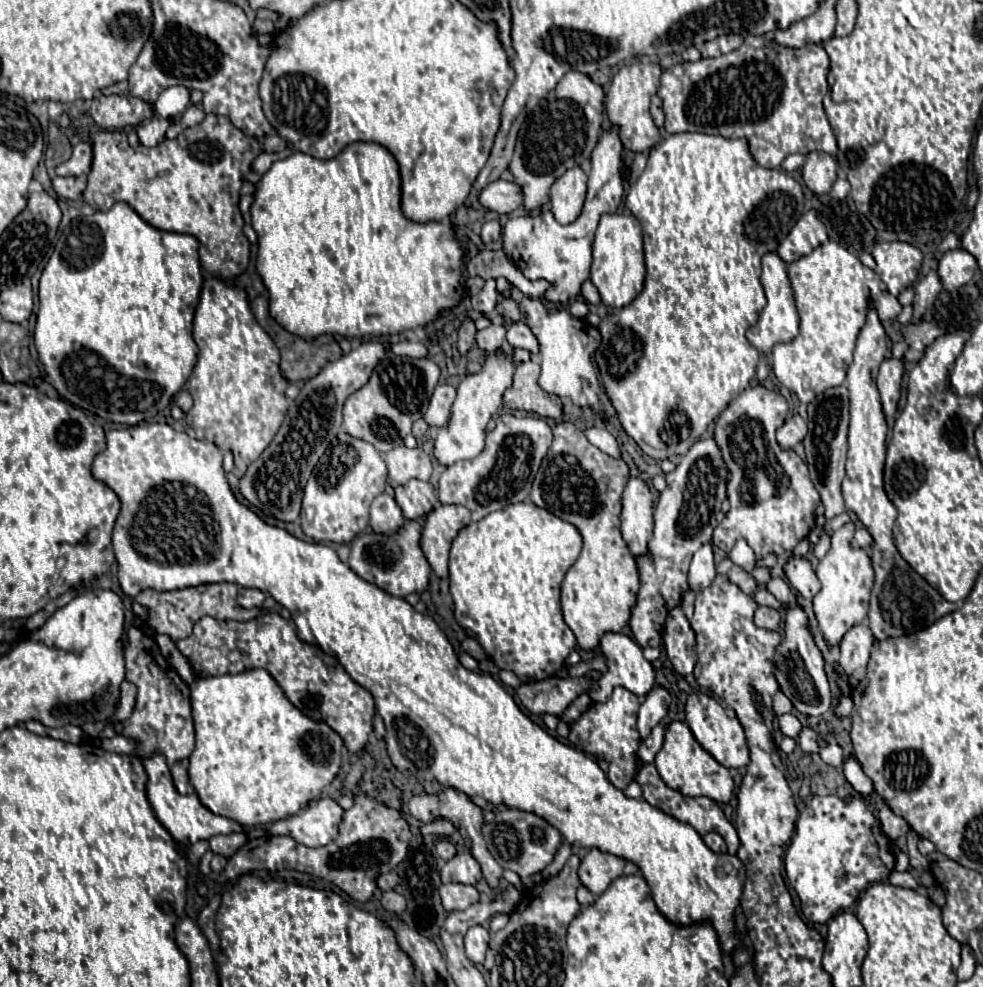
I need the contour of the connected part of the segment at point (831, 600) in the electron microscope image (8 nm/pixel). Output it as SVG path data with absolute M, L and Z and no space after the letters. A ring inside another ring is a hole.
M848 522L832 534L830 550L816 568L816 576L822 588L814 596L814 614L830 646L840 644L842 634L846 634L850 626L864 622L868 616L868 602L870 602L870 592L874 584L874 568L872 568L870 556L862 548L852 548L852 538L854 538L854 524Z

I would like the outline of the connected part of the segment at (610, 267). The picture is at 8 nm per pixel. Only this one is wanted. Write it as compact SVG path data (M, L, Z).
M602 214L594 242L592 242L592 274L590 280L600 292L600 298L610 308L622 308L630 304L644 286L644 250L642 250L642 228L638 218L632 214Z

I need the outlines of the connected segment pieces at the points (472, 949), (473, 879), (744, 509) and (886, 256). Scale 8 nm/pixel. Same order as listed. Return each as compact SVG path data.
M472 926L464 936L464 946L466 946L466 956L474 964L482 964L484 954L488 950L488 930L484 926Z
M470 852L456 854L452 860L448 860L442 870L440 878L444 884L448 882L460 882L460 884L476 884L482 878L480 864L474 860Z
M758 384L738 394L716 420L714 440L732 472L730 510L714 528L714 544L720 550L730 552L734 542L744 538L756 558L770 552L782 554L806 538L814 526L814 506L820 502L820 494L810 482L808 466L794 450L782 450L776 442L776 428L784 424L786 414L786 398Z
M878 242L872 250L876 274L888 292L898 296L906 286L914 284L922 266L922 252L908 242Z

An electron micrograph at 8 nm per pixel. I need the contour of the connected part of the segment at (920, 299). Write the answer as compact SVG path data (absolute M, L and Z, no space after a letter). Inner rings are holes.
M930 270L924 278L920 278L914 284L914 288L916 288L916 296L914 296L914 304L912 304L914 306L912 322L918 322L918 318L922 318L922 314L934 304L934 298L942 290L942 280L936 270Z

